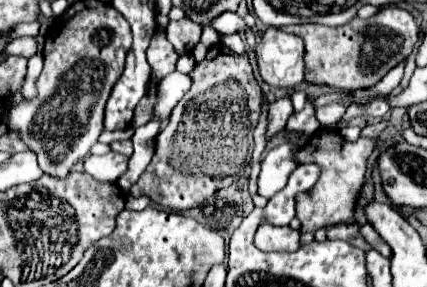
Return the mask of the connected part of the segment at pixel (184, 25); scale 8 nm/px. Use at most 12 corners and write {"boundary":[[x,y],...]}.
{"boundary":[[188,18],[170,22],[166,36],[178,54],[192,52],[202,28]]}

